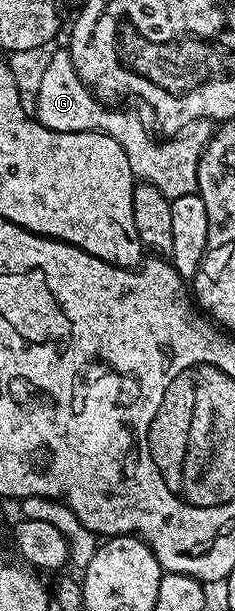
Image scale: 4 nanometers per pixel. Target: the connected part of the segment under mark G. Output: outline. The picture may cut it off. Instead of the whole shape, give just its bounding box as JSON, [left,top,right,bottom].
[33,49,212,198]

